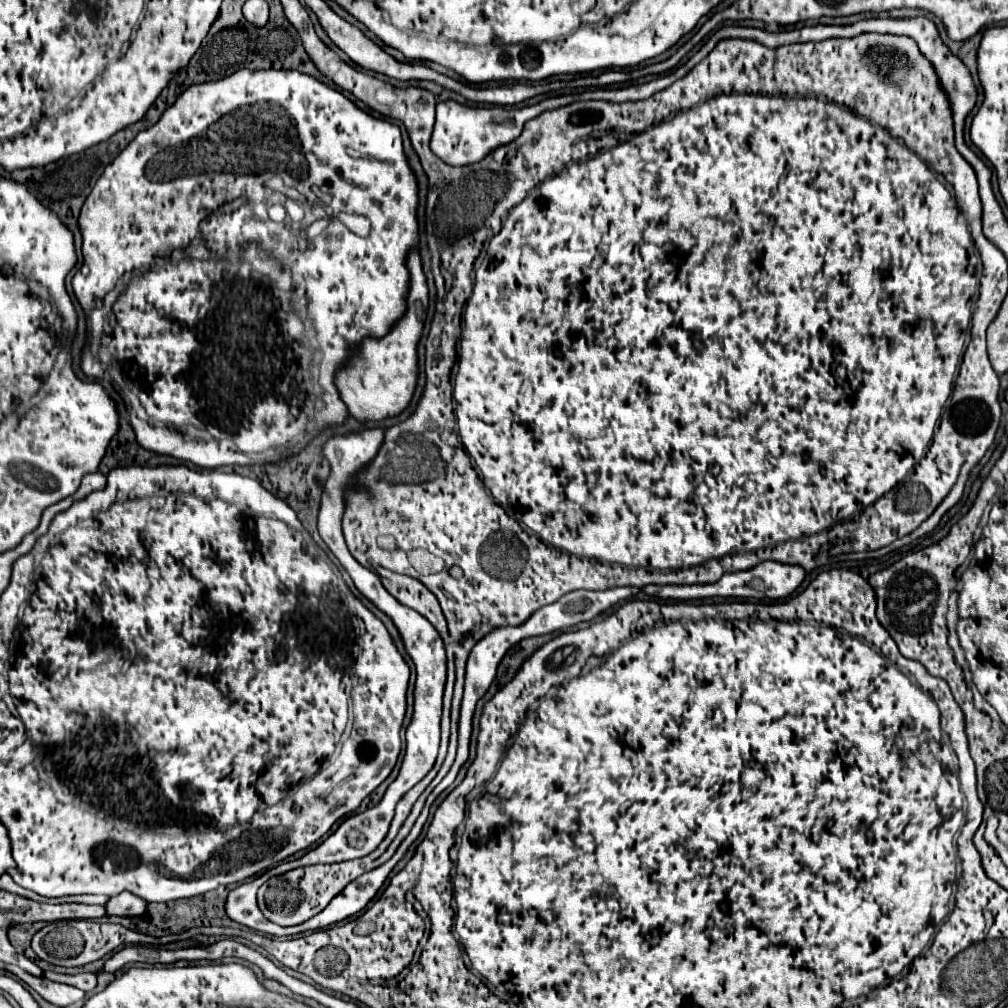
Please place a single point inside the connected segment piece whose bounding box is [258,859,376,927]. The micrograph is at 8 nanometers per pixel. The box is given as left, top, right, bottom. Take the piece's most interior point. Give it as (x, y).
(290, 899)

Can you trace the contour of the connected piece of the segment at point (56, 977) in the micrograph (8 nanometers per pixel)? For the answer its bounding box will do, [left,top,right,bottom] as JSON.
[44,971,96,991]

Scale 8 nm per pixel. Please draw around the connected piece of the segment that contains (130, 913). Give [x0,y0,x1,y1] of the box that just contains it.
[106,893,146,917]

